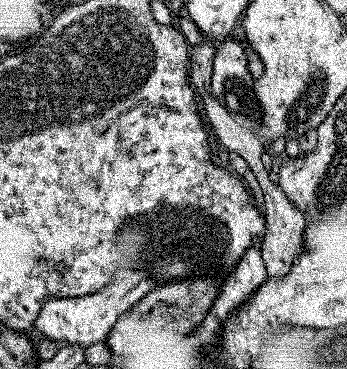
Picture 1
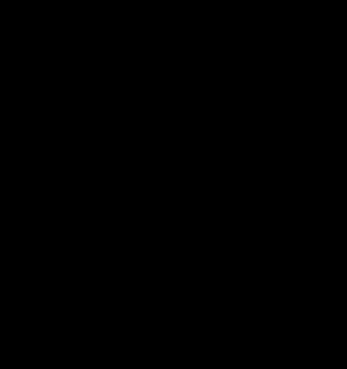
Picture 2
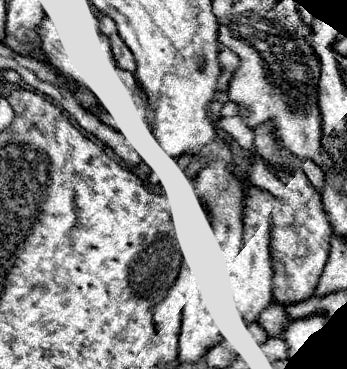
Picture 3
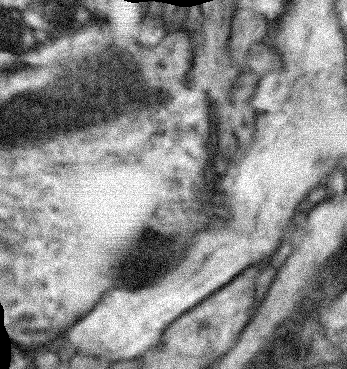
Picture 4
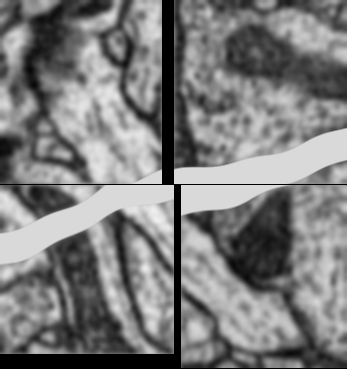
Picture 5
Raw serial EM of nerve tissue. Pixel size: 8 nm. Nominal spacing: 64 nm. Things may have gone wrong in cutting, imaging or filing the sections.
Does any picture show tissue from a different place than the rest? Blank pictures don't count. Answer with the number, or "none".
none

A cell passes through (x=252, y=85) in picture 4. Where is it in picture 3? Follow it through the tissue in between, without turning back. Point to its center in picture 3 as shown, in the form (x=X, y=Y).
(x=124, y=57)

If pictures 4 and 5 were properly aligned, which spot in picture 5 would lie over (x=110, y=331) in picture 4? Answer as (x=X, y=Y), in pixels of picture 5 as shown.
(x=271, y=334)

